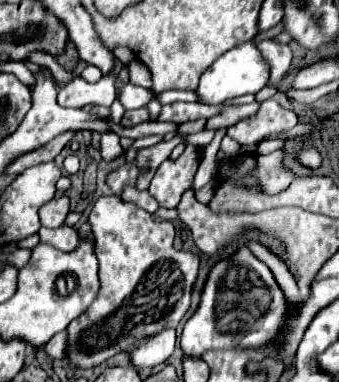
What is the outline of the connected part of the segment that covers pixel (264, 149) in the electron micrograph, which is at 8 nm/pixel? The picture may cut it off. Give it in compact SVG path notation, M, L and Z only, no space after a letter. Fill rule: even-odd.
M283 138L264 140L258 145L257 152L259 155L267 155L285 146L285 140Z

